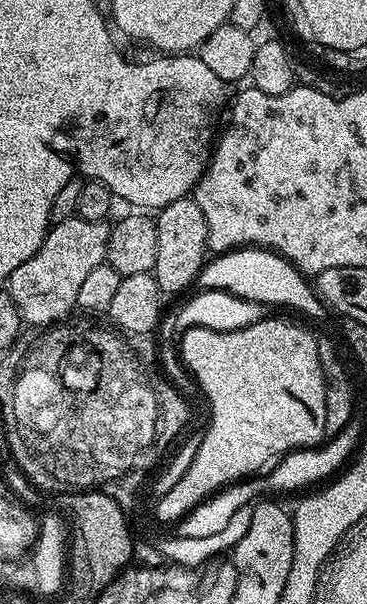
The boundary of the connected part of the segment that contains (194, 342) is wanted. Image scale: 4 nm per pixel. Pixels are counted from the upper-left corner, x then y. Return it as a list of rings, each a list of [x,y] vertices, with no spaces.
[[[269,315],[242,330],[196,328],[180,334],[180,360],[204,394],[211,416],[191,467],[159,499],[158,522],[176,523],[226,485],[267,474],[286,453],[322,444],[323,370],[317,369],[317,356],[311,353],[309,337],[301,333],[304,326],[286,325]]]

